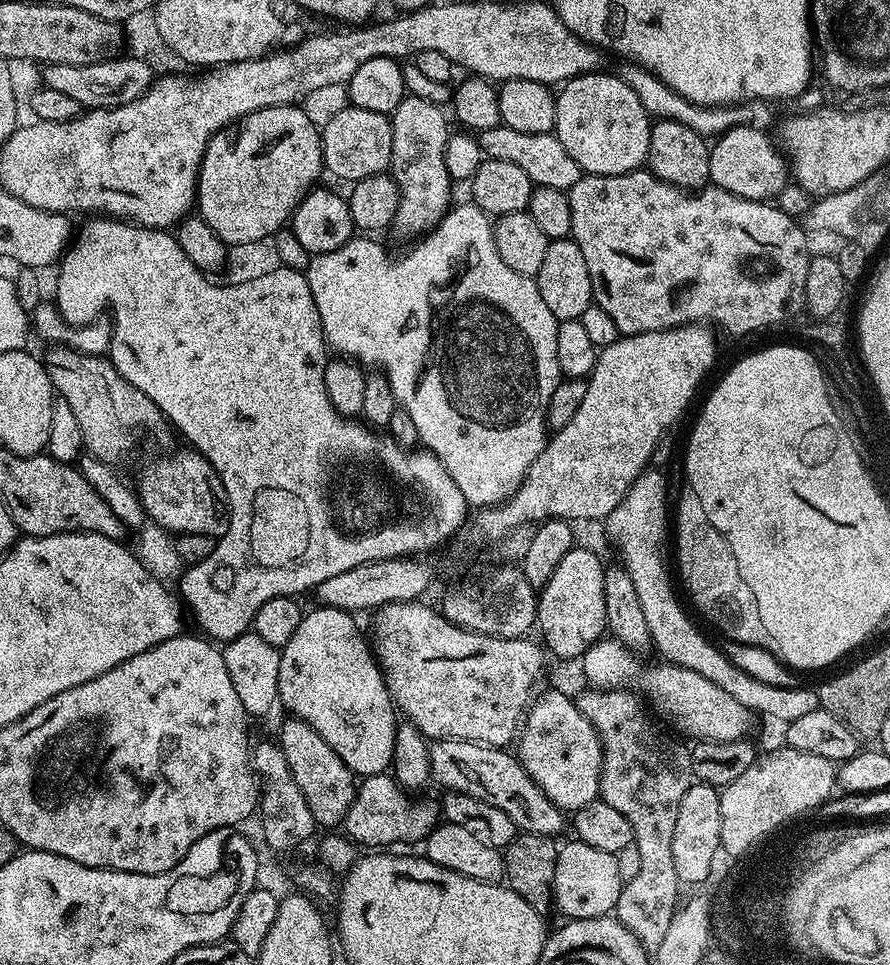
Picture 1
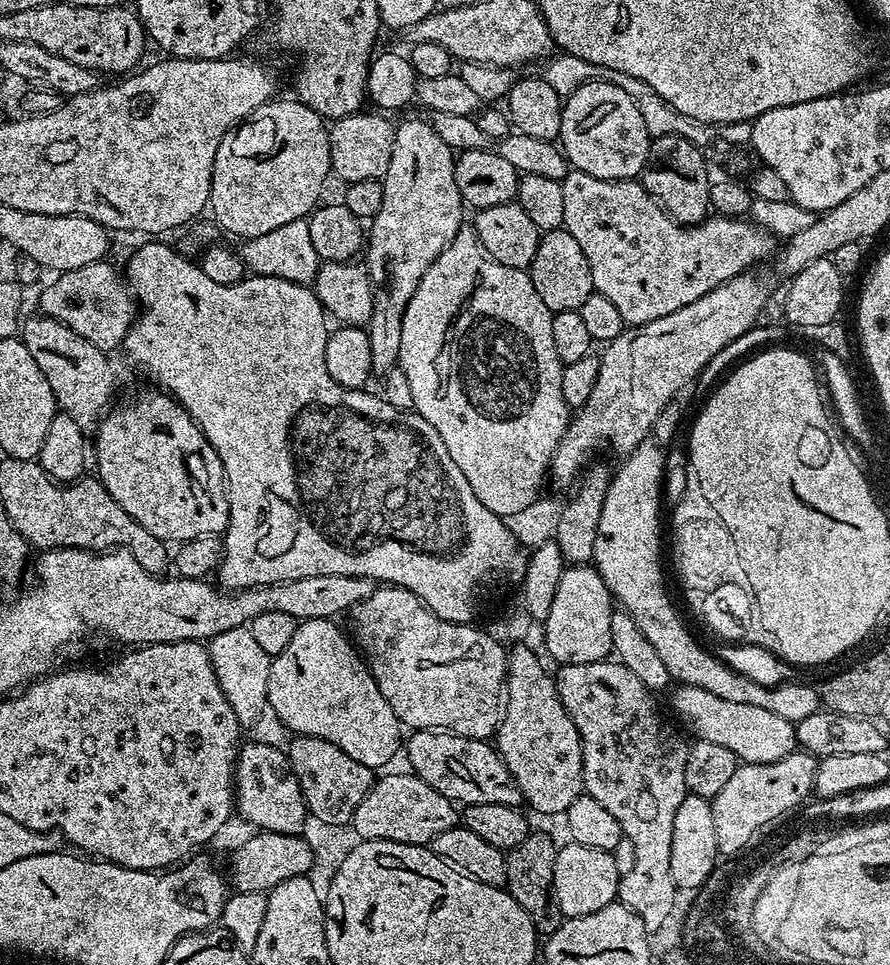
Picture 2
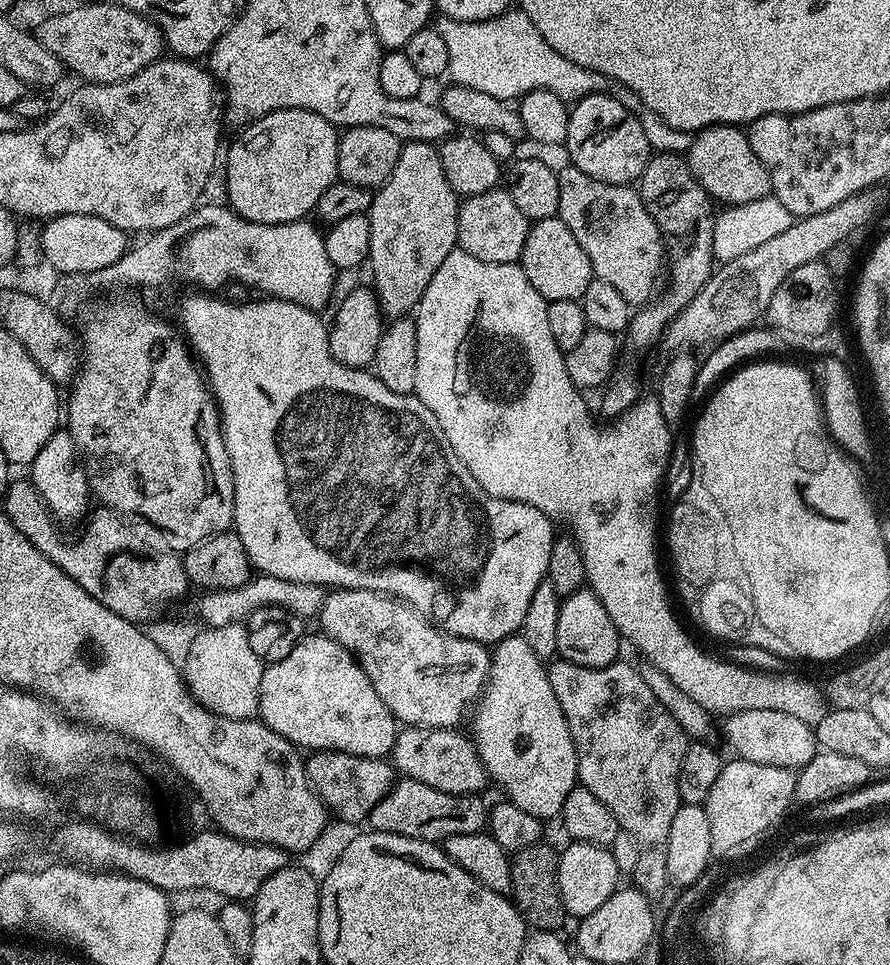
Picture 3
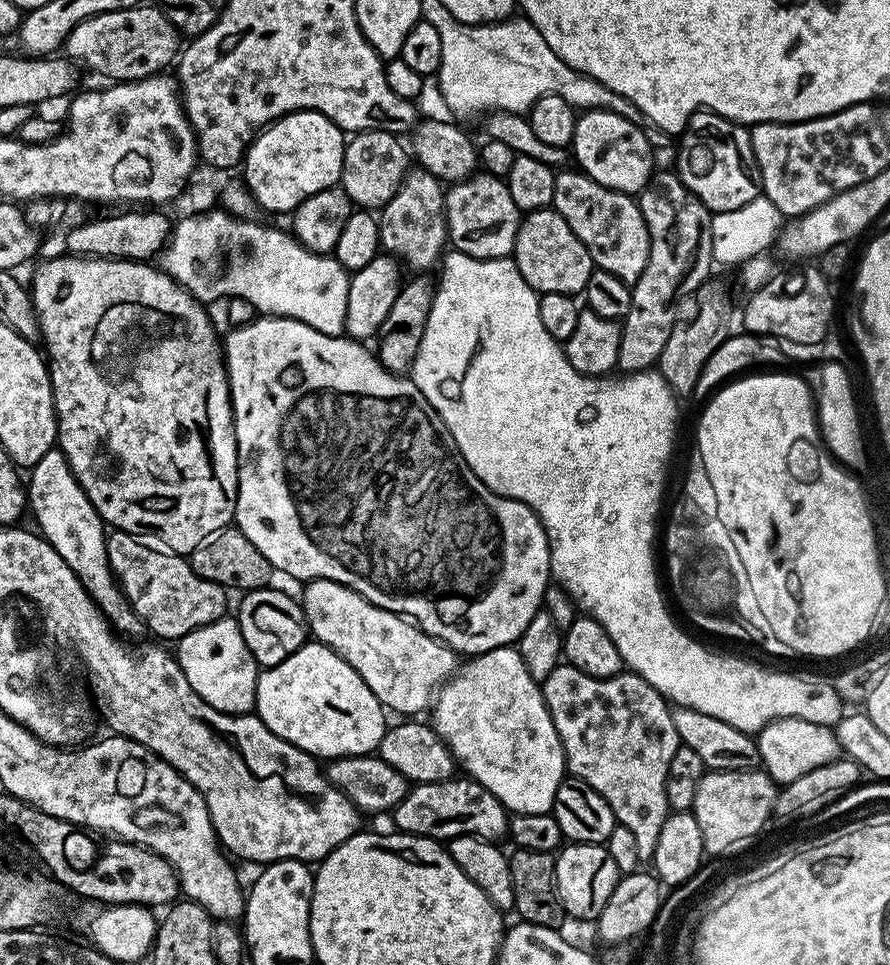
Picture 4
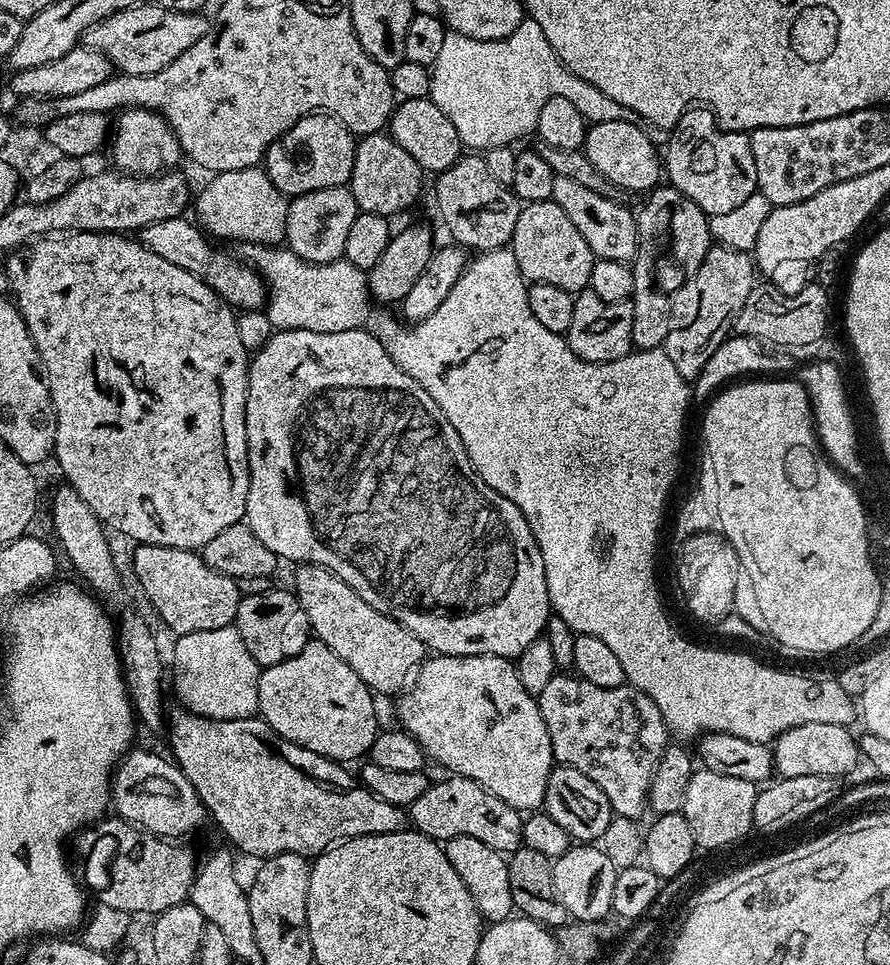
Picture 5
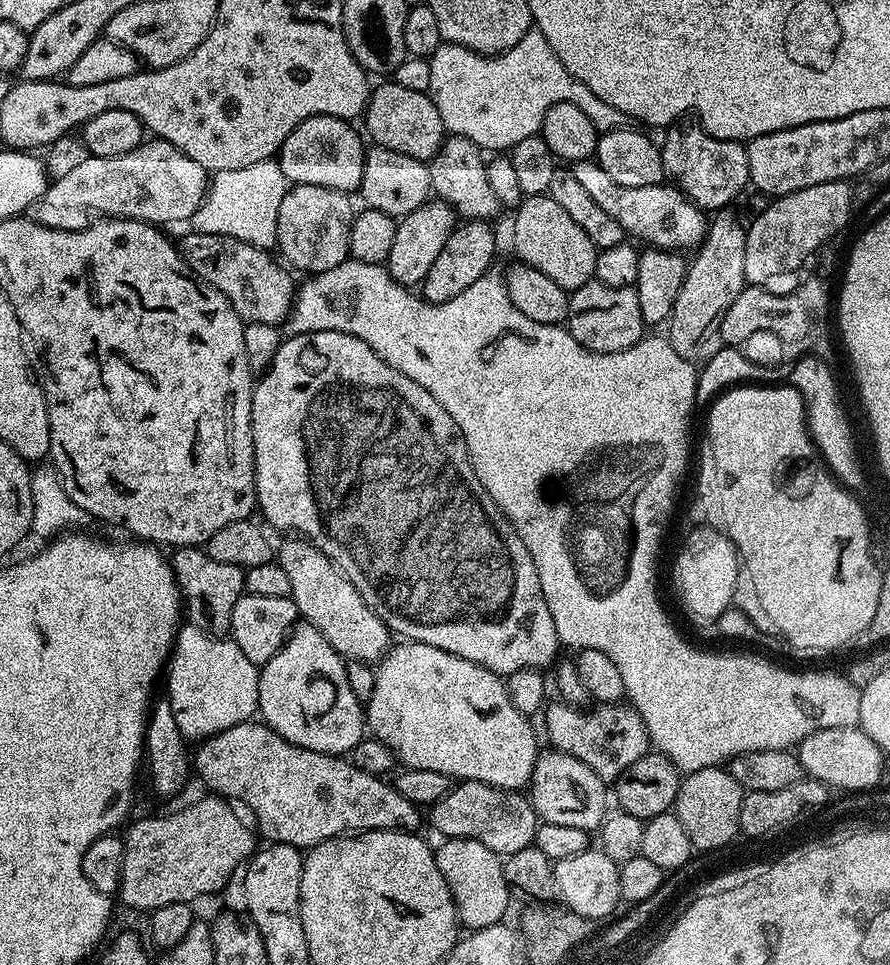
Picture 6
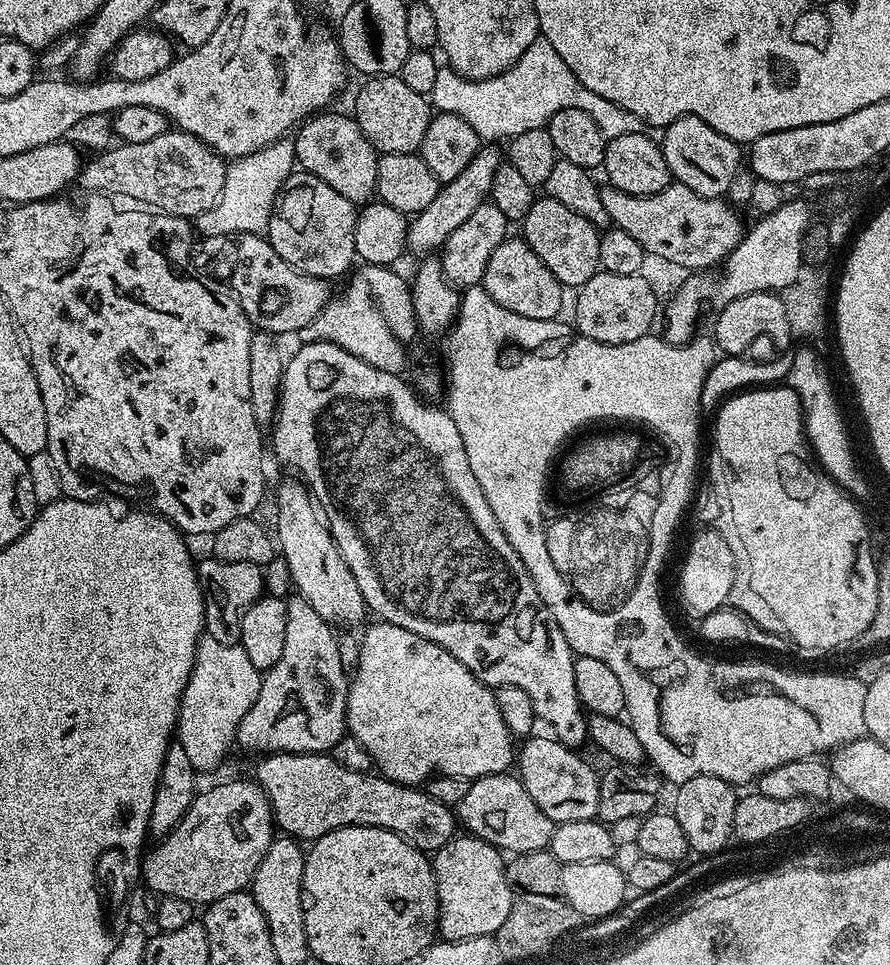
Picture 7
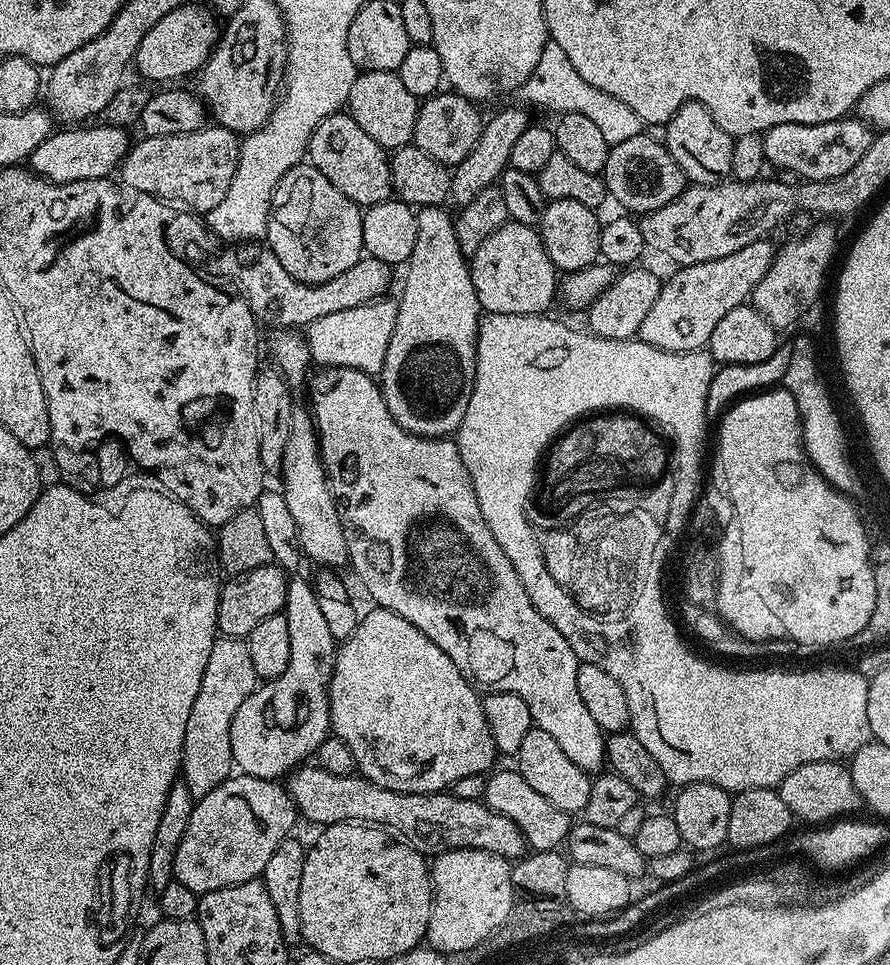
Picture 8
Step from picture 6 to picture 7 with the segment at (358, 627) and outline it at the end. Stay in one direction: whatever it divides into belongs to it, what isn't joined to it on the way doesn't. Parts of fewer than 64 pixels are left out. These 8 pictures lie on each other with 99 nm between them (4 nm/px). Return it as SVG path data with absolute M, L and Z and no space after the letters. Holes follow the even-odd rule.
M299 478L293 480L284 480L276 488L276 532L274 528L274 540L278 545L279 555L284 555L284 564L288 567L288 576L292 579L295 595L306 598L306 602L310 602L310 606L314 606L314 611L322 614L322 618L326 618L326 622L333 626L341 626L340 624L356 624L363 616L366 616L366 605L362 598L362 590L358 590L358 582L354 582L354 574L350 574L350 566L346 566L346 558L342 558L342 554L338 550L338 546L334 542L334 538L330 534L328 525L322 515L321 509L314 503L311 491L307 484Z

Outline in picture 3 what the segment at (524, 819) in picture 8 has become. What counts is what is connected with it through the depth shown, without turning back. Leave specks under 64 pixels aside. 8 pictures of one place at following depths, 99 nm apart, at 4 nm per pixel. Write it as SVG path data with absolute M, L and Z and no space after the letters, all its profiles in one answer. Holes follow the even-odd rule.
M397 779L391 790L370 810L367 823L377 832L389 832L415 840L442 842L454 834L474 834L485 831L489 805L480 801L479 795L459 796L446 794L417 780Z

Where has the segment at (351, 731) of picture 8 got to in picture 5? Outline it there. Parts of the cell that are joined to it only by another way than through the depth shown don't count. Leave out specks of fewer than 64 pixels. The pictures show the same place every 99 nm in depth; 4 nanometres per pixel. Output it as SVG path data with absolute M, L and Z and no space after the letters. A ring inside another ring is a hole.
M432 654L420 665L411 684L408 696L399 697L396 716L400 719L399 727L419 742L429 761L437 760L442 767L449 768L449 773L475 780L521 814L531 813L543 805L546 782L554 767L550 730L542 722L537 697L522 686L515 663L509 657Z

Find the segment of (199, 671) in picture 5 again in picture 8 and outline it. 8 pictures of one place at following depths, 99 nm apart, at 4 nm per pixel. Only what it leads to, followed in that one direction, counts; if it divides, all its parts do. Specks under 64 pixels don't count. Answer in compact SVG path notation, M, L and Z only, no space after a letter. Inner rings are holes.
M220 638L210 650L210 658L206 662L206 670L202 674L202 686L198 686L198 698L194 698L194 710L190 710L190 722L186 722L186 738L180 770L182 783L190 790L194 798L210 794L214 786L233 775L232 751L230 750L230 722L234 722L234 714L238 714L238 706L250 698L250 694L258 687L258 677L254 670L254 662L250 662L250 650L247 643L240 638Z

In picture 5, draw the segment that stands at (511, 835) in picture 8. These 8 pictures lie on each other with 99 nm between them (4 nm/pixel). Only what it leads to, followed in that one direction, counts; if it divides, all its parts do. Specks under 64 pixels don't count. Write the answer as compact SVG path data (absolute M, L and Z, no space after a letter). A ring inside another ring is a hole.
M180 710L180 713L177 714L176 717L171 717L170 720L170 728L172 724L172 753L170 753L171 759L174 761L174 763L177 765L177 767L180 768L182 774L186 776L186 778L189 779L189 781L193 784L194 790L197 792L197 794L200 796L201 802L204 804L204 807L207 808L207 815L211 817L213 820L216 819L216 824L218 827L221 828L222 831L224 831L224 836L226 839L229 840L231 847L233 849L241 848L242 851L245 852L248 856L260 856L259 858L267 858L269 856L277 856L278 854L282 854L283 852L296 852L300 856L306 856L309 858L315 858L320 855L320 853L327 850L327 848L331 848L333 844L342 841L342 840L353 840L355 836L377 836L378 834L390 834L391 832L402 832L405 831L409 827L410 824L410 816L405 809L402 808L395 808L390 802L386 802L382 798L378 798L376 795L371 792L368 787L366 787L365 784L361 784L359 779L355 775L352 776L350 773L347 772L345 765L343 763L331 760L330 758L326 758L322 754L314 754L314 750L306 750L302 746L298 746L294 742L290 742L286 738L282 738L280 735L278 735L277 732L273 730L272 727L269 726L266 721L264 721L263 718L249 718L247 720L211 720L210 718L206 718L205 716L199 716L196 712L190 712L187 710Z

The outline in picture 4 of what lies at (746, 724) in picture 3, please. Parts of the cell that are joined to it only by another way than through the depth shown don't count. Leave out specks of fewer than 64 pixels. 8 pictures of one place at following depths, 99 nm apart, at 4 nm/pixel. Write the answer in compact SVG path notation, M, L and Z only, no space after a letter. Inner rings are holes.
M802 718L771 720L761 729L755 741L763 771L780 786L794 782L794 778L802 778L802 774L810 774L810 770L818 770L818 766L842 756L836 733L829 725L806 722Z

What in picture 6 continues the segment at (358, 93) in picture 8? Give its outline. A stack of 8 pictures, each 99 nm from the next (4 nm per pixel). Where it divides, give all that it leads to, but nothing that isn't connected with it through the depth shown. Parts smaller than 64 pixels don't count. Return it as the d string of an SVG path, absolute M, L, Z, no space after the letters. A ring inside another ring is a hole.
M380 82L371 89L368 107L362 117L363 131L368 131L367 139L373 145L398 150L398 154L406 154L415 160L429 161L438 154L438 150L446 139L446 129L442 122L442 114L438 114L438 106L434 106L427 92L406 90L406 86L398 86L394 82Z

